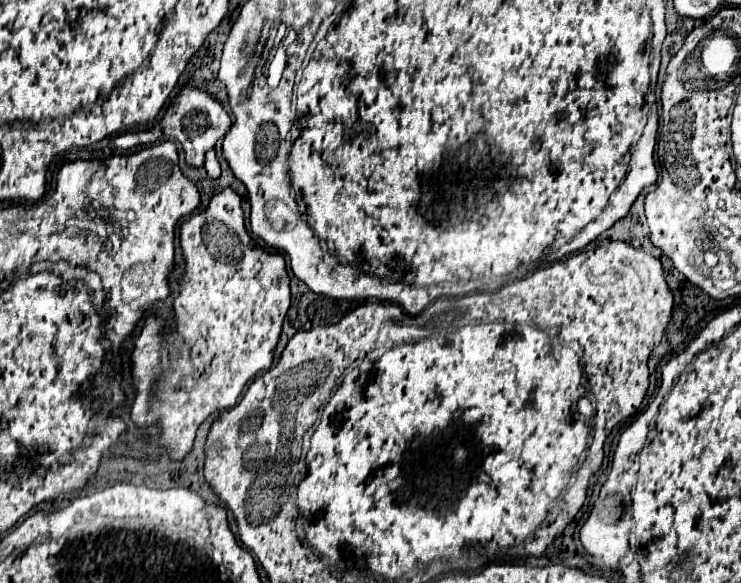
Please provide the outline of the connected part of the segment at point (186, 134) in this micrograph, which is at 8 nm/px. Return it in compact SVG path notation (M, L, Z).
M183 84L181 90L177 92L177 96L171 100L165 116L151 128L143 128L143 130L135 130L135 132L123 132L113 136L113 144L115 148L121 150L131 150L131 148L139 148L139 146L147 146L157 142L159 138L165 140L175 140L183 146L185 150L185 162L189 166L203 166L203 158L205 152L211 150L217 140L229 130L231 126L231 118L225 112L225 108L219 104L219 100L215 100L211 94L207 94L205 90L199 90L191 84Z

